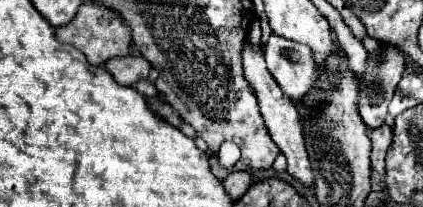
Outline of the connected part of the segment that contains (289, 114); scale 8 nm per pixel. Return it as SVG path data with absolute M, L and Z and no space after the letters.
M248 45L244 47L244 75L248 77L248 83L256 89L256 95L260 97L260 111L262 117L268 125L270 137L272 141L280 147L280 151L288 157L288 167L286 171L296 177L298 181L302 181L304 185L312 185L312 171L310 171L310 157L306 153L306 145L302 139L302 129L300 129L300 113L294 105L292 99L284 97L282 89L276 85L276 79L270 75L270 71L266 69L266 61L260 49L250 49Z

